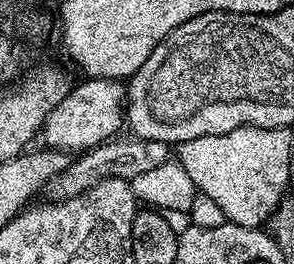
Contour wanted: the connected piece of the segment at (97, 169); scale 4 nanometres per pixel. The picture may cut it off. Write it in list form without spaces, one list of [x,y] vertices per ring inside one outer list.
[[[127,136],[124,142],[120,140],[108,140],[95,146],[92,150],[80,153],[69,164],[65,172],[48,182],[45,187],[45,194],[52,203],[69,201],[71,198],[81,197],[88,191],[92,191],[97,184],[107,181],[110,178],[123,178],[130,180],[141,172],[152,171],[158,168],[172,157],[173,150],[168,143],[157,140],[145,140],[134,136]]]

